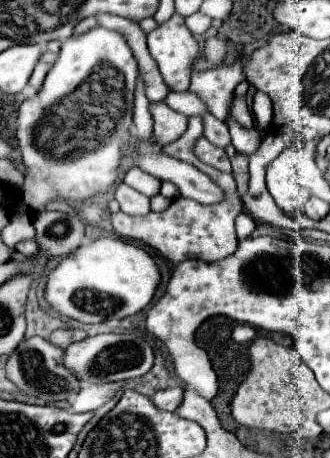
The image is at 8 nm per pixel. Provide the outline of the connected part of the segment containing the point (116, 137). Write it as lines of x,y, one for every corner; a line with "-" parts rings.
94,27
62,43
58,61
48,71
34,99
24,99
16,117
24,185
20,195
34,211
52,201
88,201
118,181
122,147
132,125
138,65
124,37

